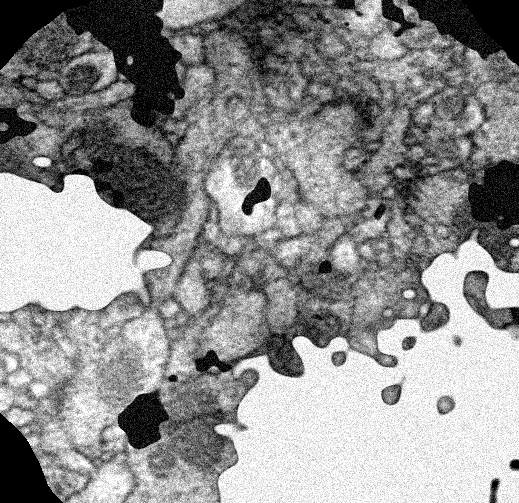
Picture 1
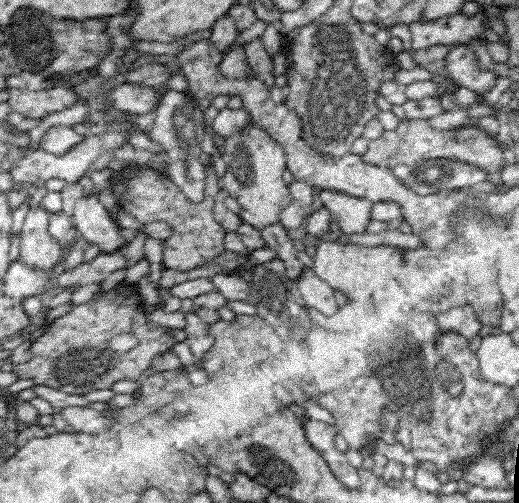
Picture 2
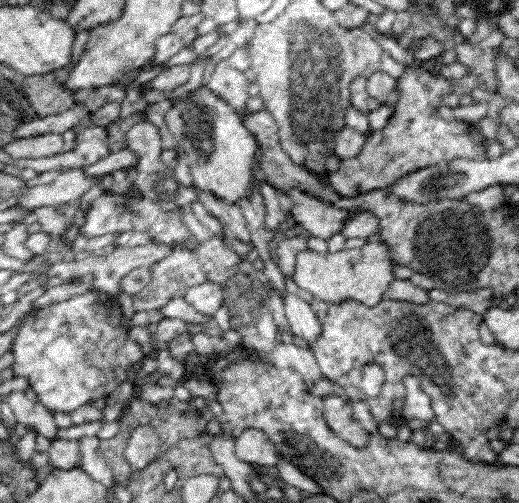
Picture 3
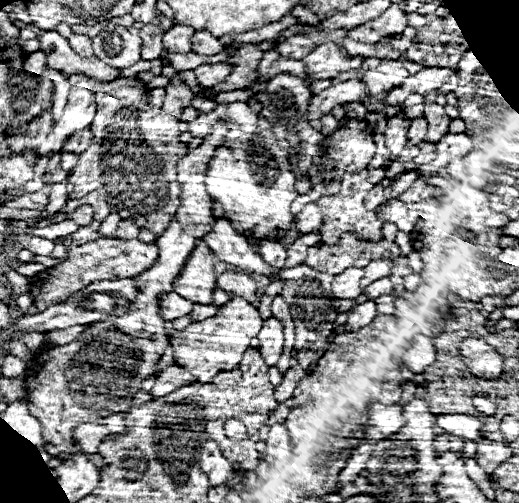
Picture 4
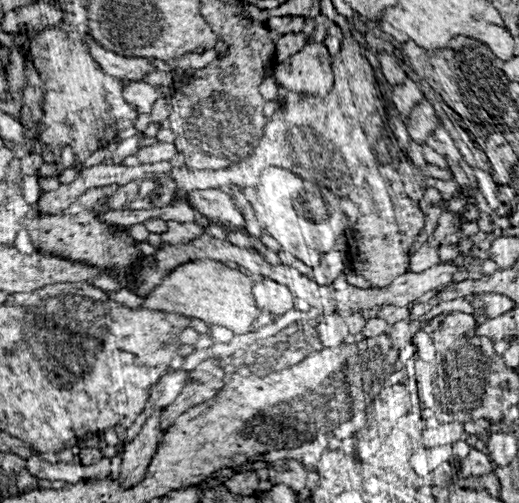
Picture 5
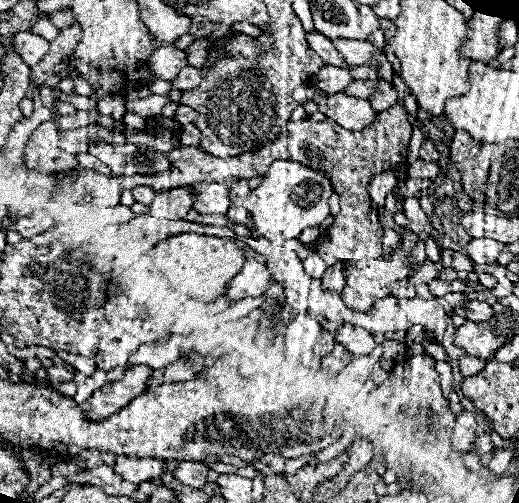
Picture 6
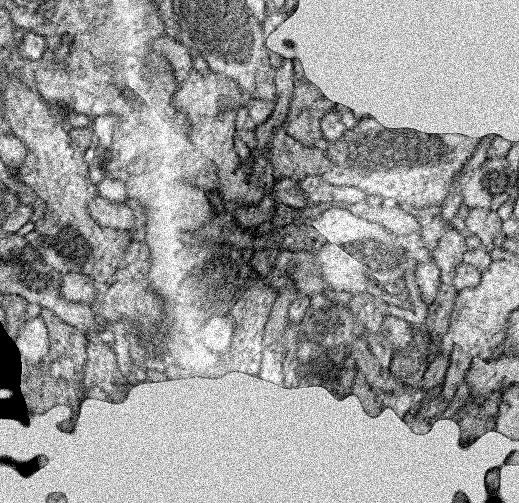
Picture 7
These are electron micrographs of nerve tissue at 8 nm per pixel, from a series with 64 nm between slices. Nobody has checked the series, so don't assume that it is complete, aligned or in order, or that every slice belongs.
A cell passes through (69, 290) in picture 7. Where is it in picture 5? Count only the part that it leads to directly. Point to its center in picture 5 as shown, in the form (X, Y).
(245, 484)

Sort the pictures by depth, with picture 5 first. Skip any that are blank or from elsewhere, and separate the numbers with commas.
5, 6, 1, 2, 4, 3, 7

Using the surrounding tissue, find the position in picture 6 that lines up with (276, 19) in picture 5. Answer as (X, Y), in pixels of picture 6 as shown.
(330, 48)

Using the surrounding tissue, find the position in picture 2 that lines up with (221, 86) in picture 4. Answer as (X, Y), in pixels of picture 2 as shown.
(227, 80)

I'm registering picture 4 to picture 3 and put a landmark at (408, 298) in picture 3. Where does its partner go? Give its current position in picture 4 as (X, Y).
(165, 393)

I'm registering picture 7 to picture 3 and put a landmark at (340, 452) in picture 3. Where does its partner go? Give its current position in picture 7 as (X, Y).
(80, 222)

